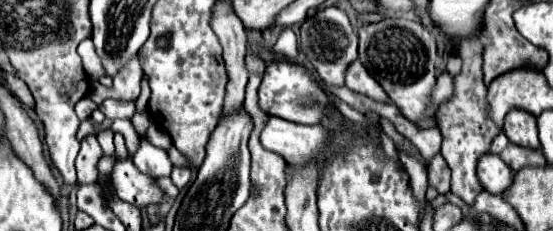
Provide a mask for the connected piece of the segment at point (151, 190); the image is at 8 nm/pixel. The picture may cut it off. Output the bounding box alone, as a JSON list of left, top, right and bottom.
[115,161,163,207]

